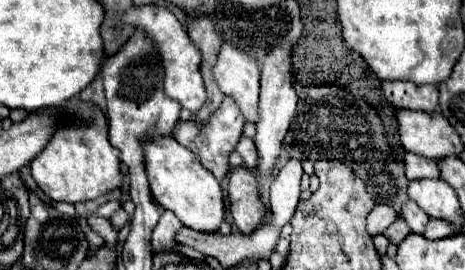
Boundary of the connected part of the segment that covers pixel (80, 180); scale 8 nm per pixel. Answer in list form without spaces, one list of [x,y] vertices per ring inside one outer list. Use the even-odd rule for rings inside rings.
[[[78,98],[68,100],[64,114],[68,116],[46,144],[46,148],[30,162],[30,172],[38,188],[52,202],[78,204],[94,200],[120,186],[120,154],[108,142],[108,124],[104,114],[90,102]]]

